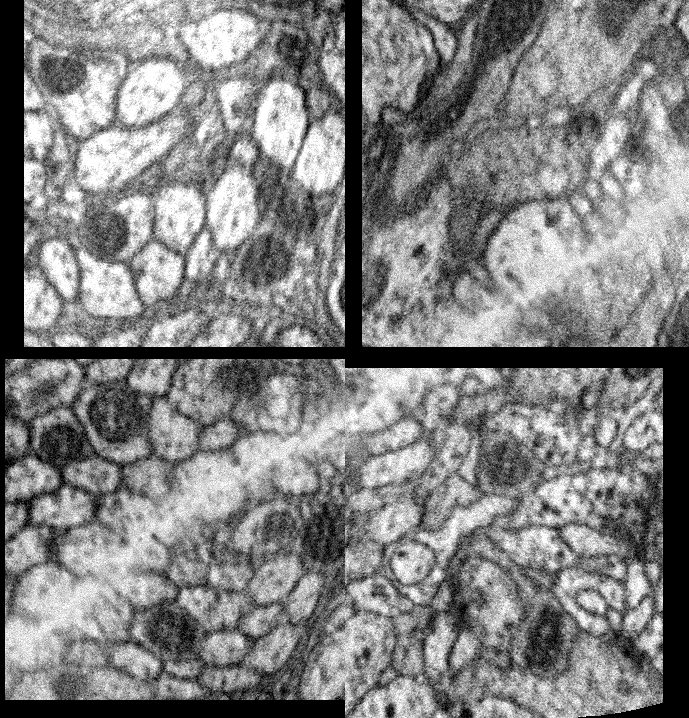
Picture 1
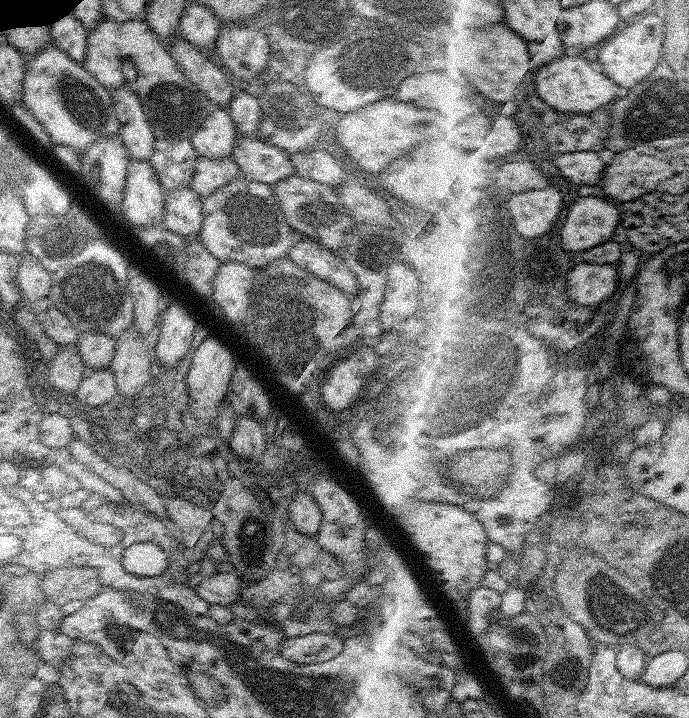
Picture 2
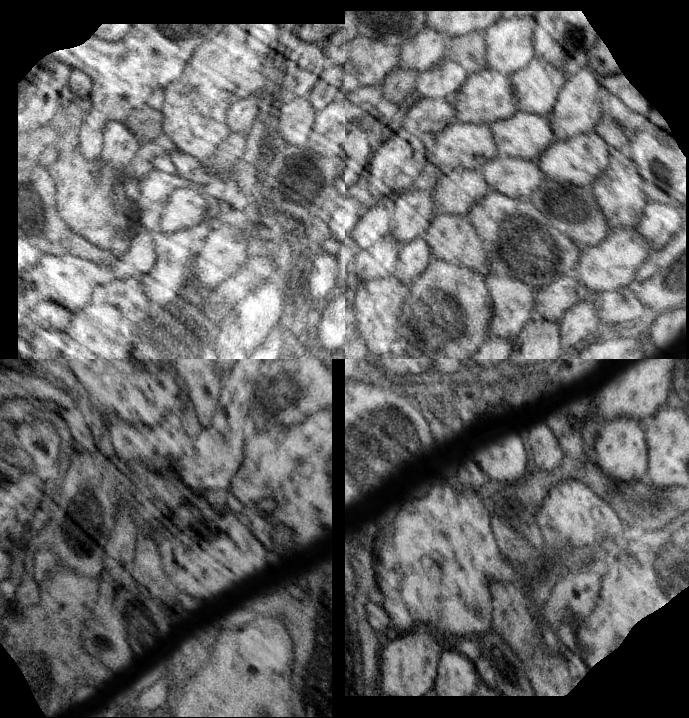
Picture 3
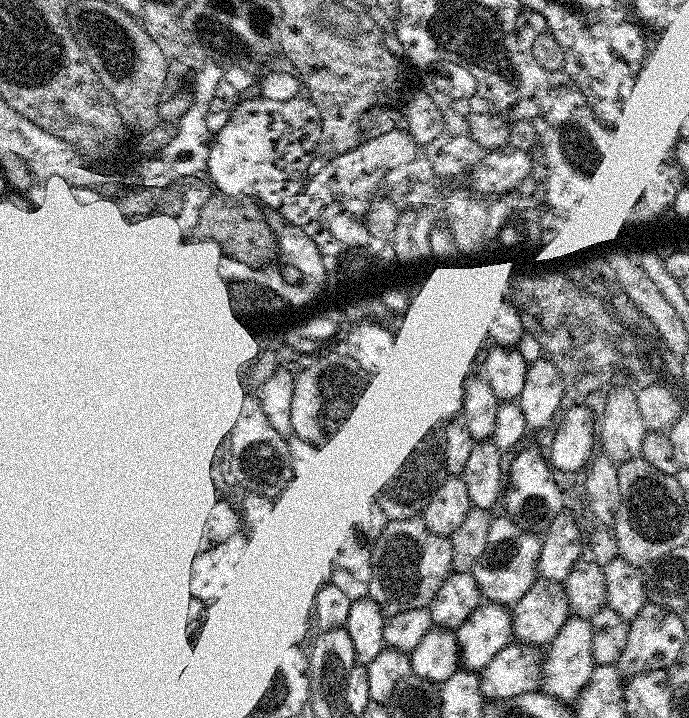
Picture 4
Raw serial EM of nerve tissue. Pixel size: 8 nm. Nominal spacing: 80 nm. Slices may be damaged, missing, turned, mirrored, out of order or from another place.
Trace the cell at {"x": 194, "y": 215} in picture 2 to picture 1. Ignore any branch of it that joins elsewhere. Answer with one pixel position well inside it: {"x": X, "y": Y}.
{"x": 95, "y": 475}

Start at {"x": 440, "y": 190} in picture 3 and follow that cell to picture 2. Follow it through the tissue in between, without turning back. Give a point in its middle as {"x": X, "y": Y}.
{"x": 200, "y": 270}

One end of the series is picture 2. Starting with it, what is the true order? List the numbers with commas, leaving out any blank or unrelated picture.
2, 4, 3, 1

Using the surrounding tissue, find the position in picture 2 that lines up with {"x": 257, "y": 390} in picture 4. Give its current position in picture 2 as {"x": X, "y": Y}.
{"x": 432, "y": 290}

